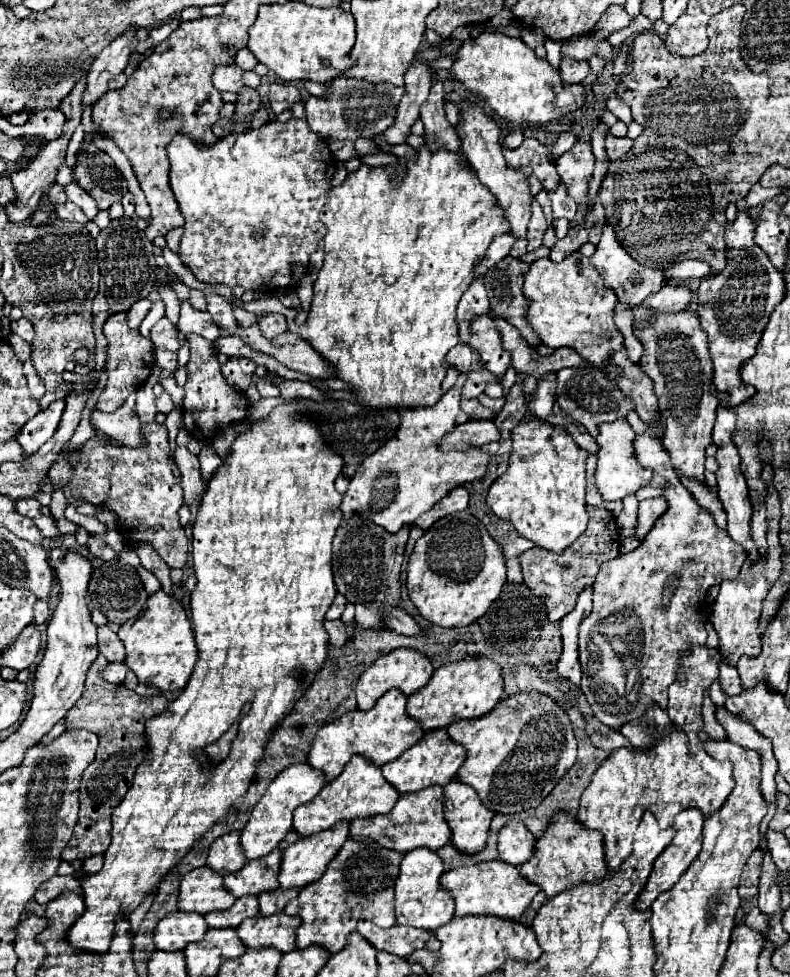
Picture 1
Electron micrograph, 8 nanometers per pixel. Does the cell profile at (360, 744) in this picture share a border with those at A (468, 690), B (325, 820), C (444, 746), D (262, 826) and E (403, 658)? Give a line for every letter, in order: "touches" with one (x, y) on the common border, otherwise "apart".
A: touches (412, 716)
B: touches (350, 759)
C: touches (404, 751)
D: touches (318, 770)
E: touches (381, 696)

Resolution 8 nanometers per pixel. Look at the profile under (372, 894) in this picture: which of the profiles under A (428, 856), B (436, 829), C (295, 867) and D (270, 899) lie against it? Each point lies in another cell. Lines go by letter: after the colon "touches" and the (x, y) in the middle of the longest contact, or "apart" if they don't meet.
A: touches (394, 889)
B: touches (378, 842)
C: touches (326, 865)
D: touches (292, 898)

